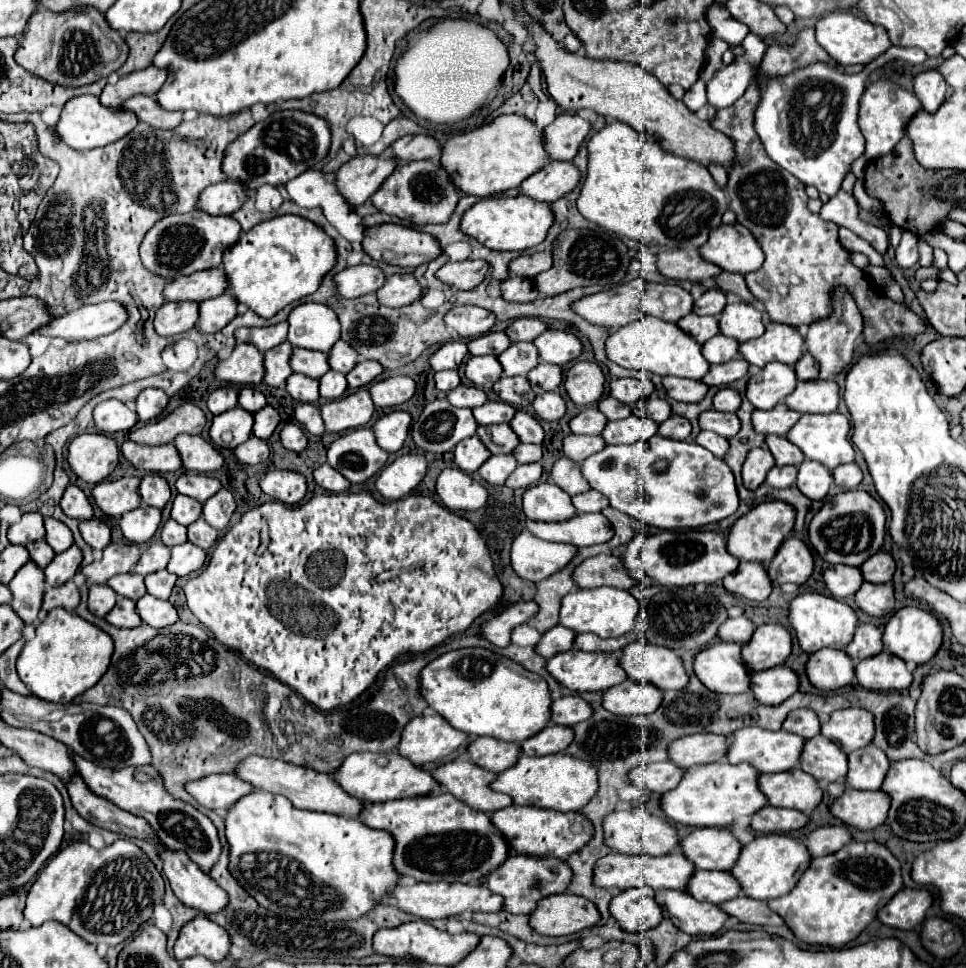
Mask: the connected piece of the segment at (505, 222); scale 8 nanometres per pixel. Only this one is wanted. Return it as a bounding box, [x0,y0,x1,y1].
[459,194,553,250]

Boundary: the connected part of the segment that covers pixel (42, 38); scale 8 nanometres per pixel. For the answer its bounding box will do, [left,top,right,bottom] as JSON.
[15,8,125,88]

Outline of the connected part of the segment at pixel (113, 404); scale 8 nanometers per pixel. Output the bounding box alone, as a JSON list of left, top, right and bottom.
[93,400,137,434]

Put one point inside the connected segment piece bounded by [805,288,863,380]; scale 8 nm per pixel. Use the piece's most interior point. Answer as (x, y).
(831, 342)

